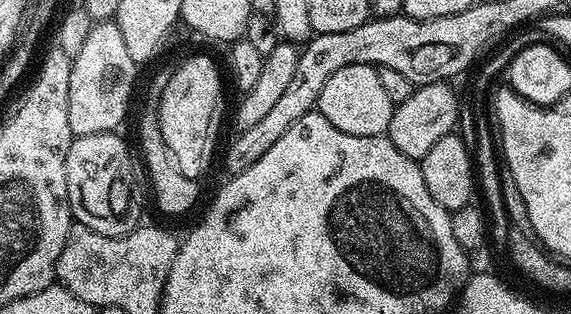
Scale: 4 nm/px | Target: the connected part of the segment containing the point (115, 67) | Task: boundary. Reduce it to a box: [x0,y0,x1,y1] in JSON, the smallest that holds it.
[68,22,138,137]

